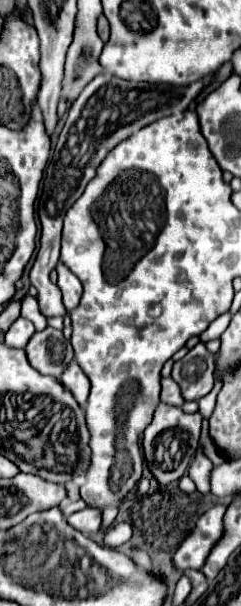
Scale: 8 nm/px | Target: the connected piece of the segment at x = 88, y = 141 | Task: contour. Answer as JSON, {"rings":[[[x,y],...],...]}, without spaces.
{"rings":[[[97,75],[69,107],[67,121],[59,133],[57,145],[45,169],[43,193],[39,197],[41,239],[37,257],[29,271],[29,281],[39,291],[37,301],[45,317],[55,317],[55,315],[63,317],[67,313],[61,301],[59,287],[53,285],[49,279],[49,273],[59,263],[61,227],[67,209],[75,203],[75,199],[81,197],[85,185],[95,177],[99,163],[117,143],[121,143],[141,127],[161,117],[185,111],[189,103],[201,93],[201,89],[203,89],[201,81],[195,81],[189,87],[163,87],[163,85],[155,87],[153,83],[127,83],[123,79],[111,79],[111,75]]]}

